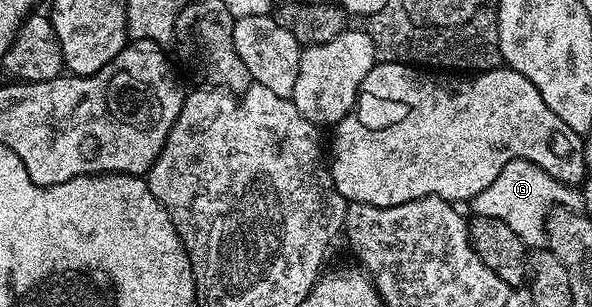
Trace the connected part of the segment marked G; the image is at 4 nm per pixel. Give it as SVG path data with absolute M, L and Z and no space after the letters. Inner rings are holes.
M510 160L497 174L497 178L481 194L469 201L469 208L475 216L497 218L497 222L505 222L517 238L526 244L528 249L542 248L547 243L547 217L556 206L571 206L576 203L575 196L568 185L554 180L545 170L541 170L528 160Z

